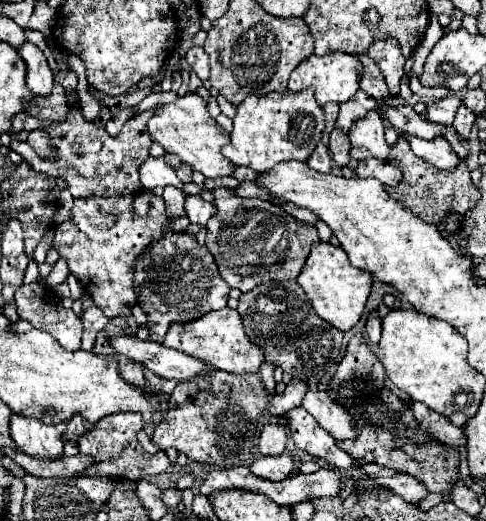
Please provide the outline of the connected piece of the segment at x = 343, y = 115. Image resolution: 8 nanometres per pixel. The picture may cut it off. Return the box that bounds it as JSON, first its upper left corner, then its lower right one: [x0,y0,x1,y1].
[335,90,377,134]

